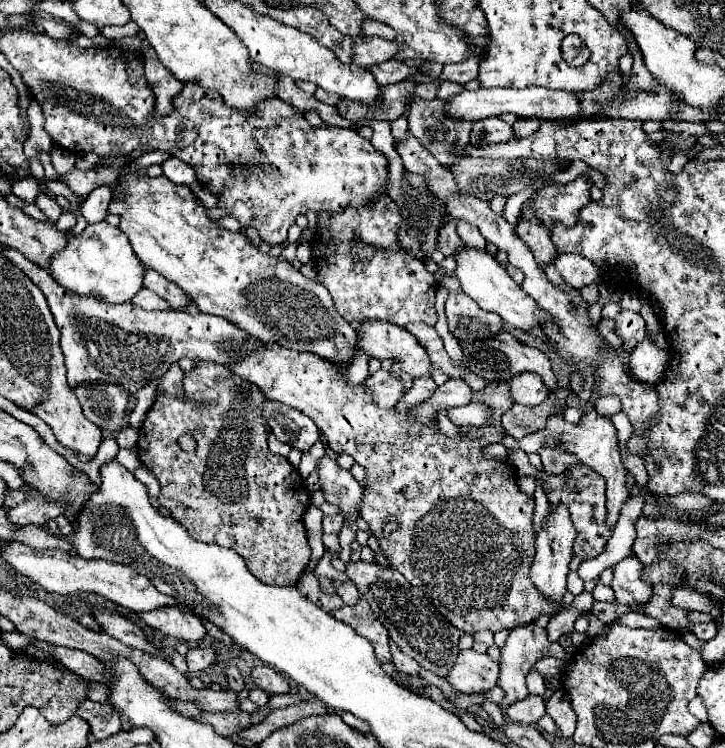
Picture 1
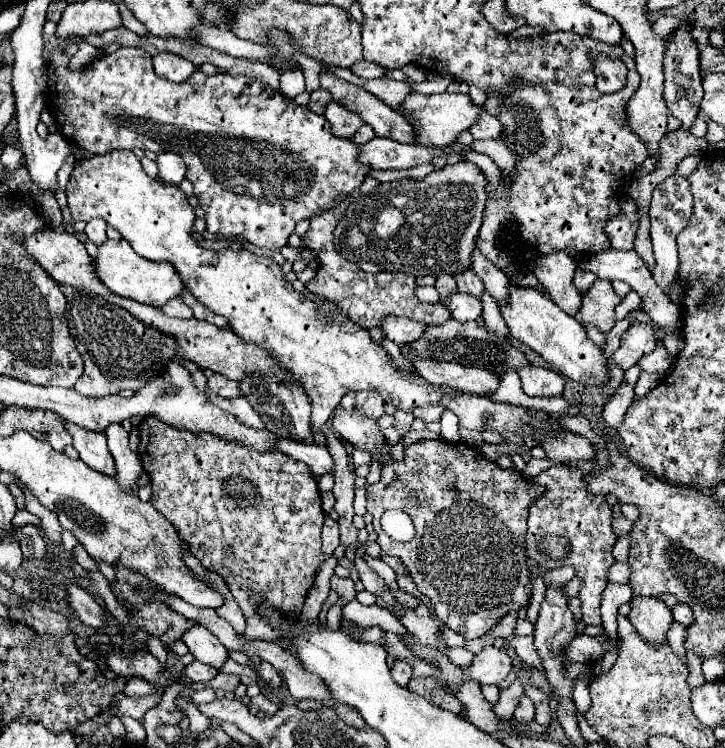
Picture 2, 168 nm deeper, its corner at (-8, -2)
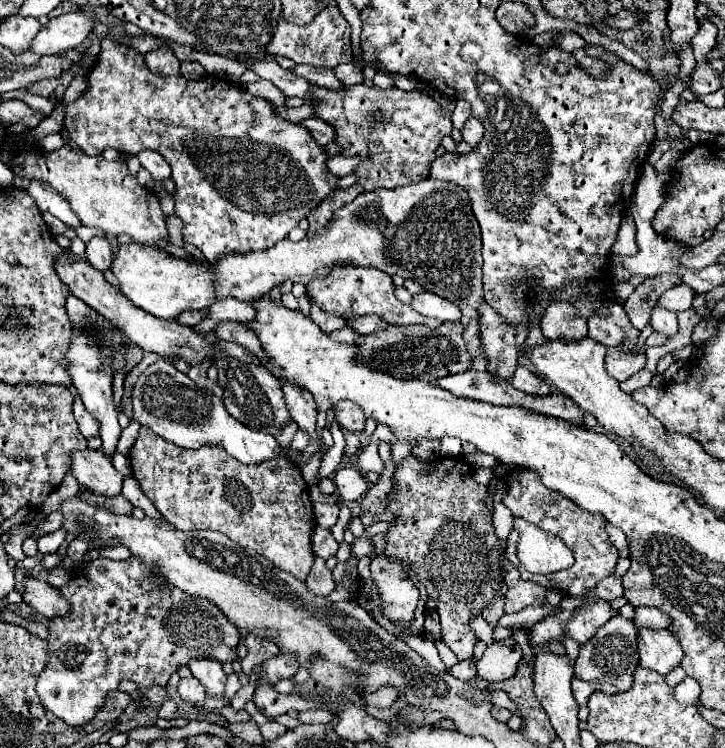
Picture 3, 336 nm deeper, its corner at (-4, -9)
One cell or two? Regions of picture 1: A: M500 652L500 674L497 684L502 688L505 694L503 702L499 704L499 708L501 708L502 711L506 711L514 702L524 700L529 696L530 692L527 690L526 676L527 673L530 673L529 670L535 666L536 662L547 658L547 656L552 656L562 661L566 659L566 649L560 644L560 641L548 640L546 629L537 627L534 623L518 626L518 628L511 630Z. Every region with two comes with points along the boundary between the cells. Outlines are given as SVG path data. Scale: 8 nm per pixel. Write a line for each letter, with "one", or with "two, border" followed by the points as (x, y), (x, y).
A: one

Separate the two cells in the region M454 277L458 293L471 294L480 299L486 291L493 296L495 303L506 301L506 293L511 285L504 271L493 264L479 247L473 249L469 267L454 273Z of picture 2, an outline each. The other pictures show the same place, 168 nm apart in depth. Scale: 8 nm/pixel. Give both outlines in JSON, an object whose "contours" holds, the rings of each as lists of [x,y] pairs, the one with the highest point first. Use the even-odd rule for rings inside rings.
{"contours":[[[[479,247],[473,249],[470,266],[484,283],[485,291],[493,296],[495,303],[506,301],[510,280],[504,271],[481,252]]],[[[470,265],[462,269],[462,271],[454,273],[454,277],[459,289],[458,293],[471,294],[476,296],[477,299],[481,298],[485,291],[484,283],[482,283],[482,280],[475,274]]]]}

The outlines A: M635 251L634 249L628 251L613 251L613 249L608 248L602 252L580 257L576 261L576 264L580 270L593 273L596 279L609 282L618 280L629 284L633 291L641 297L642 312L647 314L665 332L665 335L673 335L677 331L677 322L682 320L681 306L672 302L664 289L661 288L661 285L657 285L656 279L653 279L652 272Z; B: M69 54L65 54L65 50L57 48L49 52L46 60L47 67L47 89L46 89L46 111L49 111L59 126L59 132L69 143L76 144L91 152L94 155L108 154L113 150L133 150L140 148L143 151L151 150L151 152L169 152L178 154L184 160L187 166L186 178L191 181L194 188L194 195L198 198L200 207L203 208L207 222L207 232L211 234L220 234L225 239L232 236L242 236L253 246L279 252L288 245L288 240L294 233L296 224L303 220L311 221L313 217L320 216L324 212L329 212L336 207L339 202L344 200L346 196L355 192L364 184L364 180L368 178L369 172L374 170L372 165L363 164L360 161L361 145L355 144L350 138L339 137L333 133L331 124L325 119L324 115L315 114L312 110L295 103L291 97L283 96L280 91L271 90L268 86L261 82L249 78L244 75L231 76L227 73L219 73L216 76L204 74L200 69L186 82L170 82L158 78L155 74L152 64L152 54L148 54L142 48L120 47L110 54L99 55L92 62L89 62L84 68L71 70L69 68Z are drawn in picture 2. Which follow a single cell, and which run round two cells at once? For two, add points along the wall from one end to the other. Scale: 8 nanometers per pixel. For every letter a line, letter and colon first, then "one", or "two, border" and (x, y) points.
A: one
B: one

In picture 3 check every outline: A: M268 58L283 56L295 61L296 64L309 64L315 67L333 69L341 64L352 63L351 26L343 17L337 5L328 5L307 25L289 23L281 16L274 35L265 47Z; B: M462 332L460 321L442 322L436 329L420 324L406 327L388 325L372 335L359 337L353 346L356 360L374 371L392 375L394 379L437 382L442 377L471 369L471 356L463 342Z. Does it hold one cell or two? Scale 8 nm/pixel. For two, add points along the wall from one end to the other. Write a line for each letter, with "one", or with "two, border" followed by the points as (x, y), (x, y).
A: one
B: one

